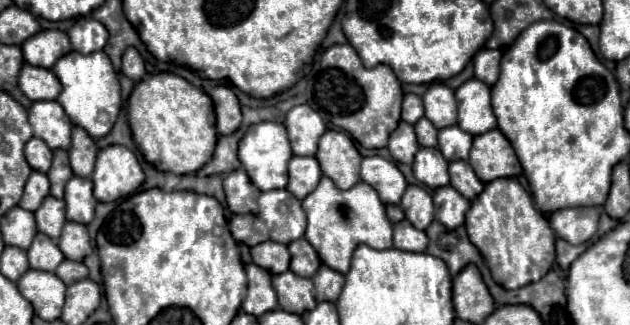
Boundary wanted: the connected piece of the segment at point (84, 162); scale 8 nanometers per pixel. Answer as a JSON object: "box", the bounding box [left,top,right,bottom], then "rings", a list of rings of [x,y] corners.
{"box":[69,126,97,176],"rings":[[[73,126],[73,140],[69,146],[69,160],[75,176],[91,176],[93,166],[95,166],[95,156],[97,156],[97,146],[95,140],[83,130],[81,126]]]}

